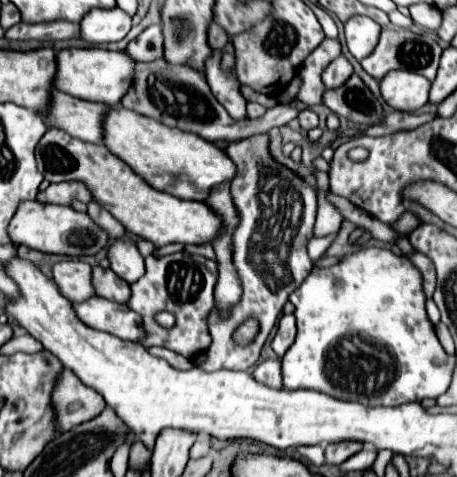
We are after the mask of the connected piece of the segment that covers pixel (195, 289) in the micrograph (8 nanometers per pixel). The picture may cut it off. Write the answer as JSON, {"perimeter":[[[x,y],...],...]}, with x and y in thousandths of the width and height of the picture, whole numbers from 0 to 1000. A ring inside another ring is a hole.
{"perimeter":[[[387,528],[370,537],[322,537],[317,541],[322,570],[295,595],[287,595],[291,621],[282,629],[282,646],[313,662],[322,709],[309,717],[313,725],[365,725],[379,738],[400,742],[405,751],[422,751],[431,738],[462,721],[453,667],[466,646],[466,604],[475,591],[475,549],[453,545],[444,537],[422,537],[414,528]],[[344,654],[374,654],[383,662],[379,688],[357,688],[344,679]]]}

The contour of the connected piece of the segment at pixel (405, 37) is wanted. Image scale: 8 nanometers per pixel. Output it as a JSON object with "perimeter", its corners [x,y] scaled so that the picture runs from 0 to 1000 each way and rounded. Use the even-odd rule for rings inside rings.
{"perimeter":[[[838,63],[825,101],[816,105],[812,117],[790,126],[790,138],[803,155],[812,155],[825,168],[834,168],[851,147],[873,147],[873,143],[912,151],[912,155],[930,159],[934,168],[947,168],[956,155],[961,117],[965,117],[965,96],[934,75],[908,71],[899,63]]]}

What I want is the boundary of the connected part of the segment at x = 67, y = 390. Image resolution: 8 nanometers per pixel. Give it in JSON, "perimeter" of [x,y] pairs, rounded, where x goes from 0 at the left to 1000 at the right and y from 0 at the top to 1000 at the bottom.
{"perimeter":[[[138,776],[116,818],[116,847],[129,872],[129,901],[147,906],[168,889],[182,889],[221,868],[230,839],[212,818],[186,809],[160,780]]]}

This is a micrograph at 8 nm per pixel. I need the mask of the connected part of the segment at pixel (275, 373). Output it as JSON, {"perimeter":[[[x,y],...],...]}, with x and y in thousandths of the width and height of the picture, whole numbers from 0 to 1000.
{"perimeter":[[[580,755],[580,759],[571,759],[549,780],[549,788],[562,801],[571,801],[571,805],[580,805],[589,813],[606,813],[606,818],[619,813],[619,801],[615,801],[615,759],[611,755]]]}

